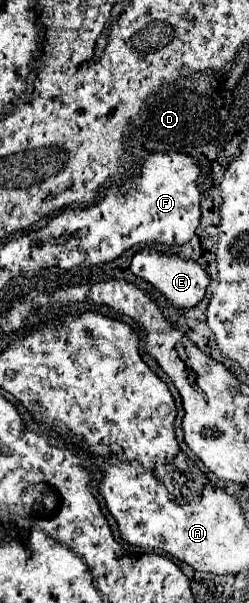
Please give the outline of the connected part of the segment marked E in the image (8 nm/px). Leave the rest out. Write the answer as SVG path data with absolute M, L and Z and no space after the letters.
M139 251L131 261L131 273L135 277L141 277L143 281L151 283L157 293L161 293L175 309L187 311L195 307L203 297L205 289L209 285L209 277L203 271L203 267L191 259L181 259L177 255L163 255L157 251Z

